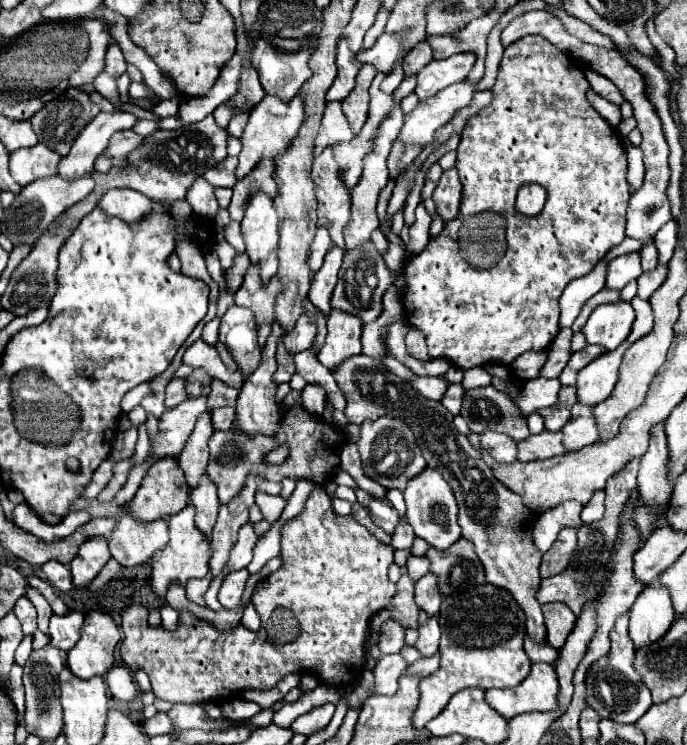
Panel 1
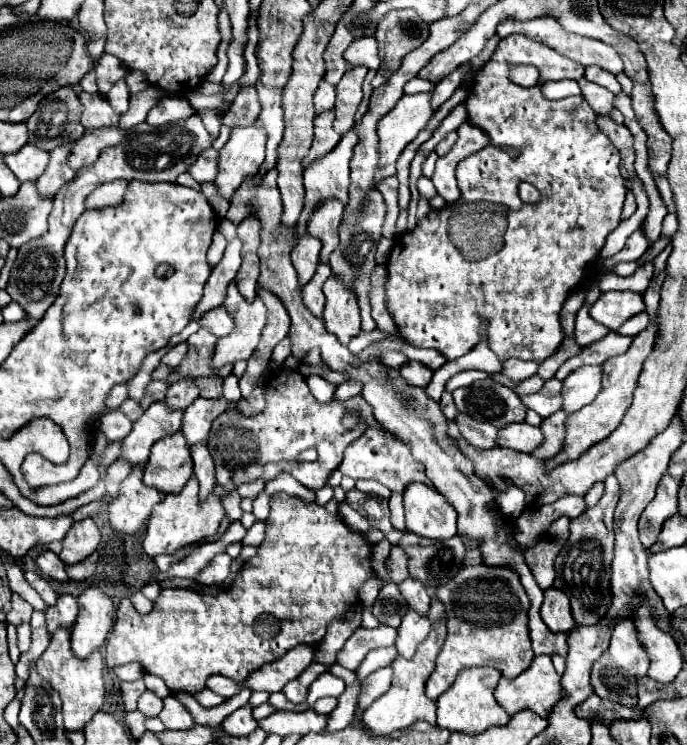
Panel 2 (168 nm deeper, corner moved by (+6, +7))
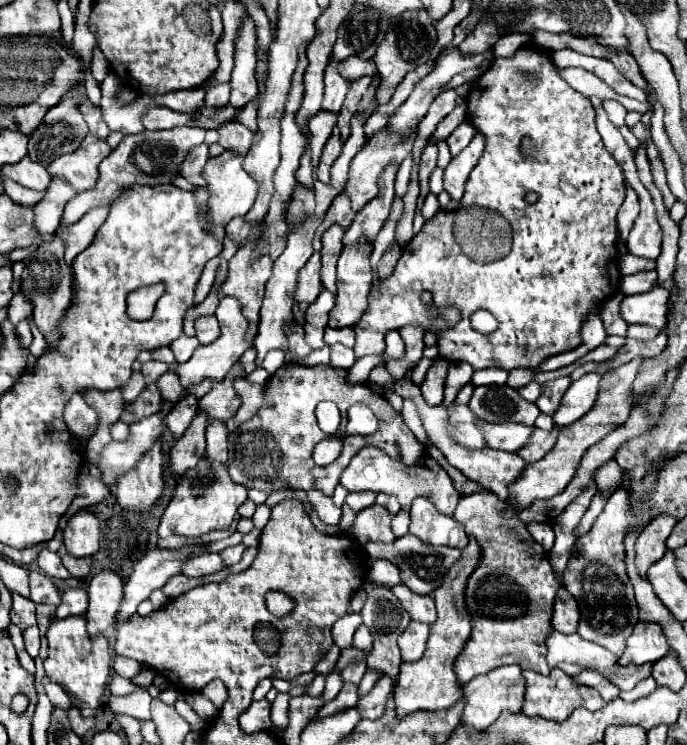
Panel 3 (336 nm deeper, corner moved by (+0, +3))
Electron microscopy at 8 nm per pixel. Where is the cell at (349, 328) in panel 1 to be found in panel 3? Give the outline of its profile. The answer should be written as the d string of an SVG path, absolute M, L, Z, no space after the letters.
M367 243L343 247L337 261L337 295L329 317L329 327L353 327L365 313L367 295L373 281L369 255L371 247Z

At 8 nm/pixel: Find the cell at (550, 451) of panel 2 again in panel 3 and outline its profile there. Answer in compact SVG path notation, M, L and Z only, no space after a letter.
M555 425L551 431L535 429L535 431L533 431L533 437L531 437L529 443L519 451L519 455L521 455L527 463L539 461L539 459L545 457L545 455L553 449L553 445L557 443L557 431L559 431L557 425Z

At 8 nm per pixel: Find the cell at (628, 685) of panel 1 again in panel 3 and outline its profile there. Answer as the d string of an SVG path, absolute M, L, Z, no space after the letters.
M637 623L633 633L627 639L625 651L619 657L621 667L625 665L641 665L641 663L655 663L669 651L667 639L661 633L657 623Z

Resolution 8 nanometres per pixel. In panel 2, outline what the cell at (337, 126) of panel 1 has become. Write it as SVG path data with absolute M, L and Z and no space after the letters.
M325 111L323 115L315 117L315 139L313 139L313 147L309 151L309 155L303 159L303 167L307 169L313 161L317 161L319 157L327 155L329 151L335 149L335 145L339 143L341 135L333 131L333 111Z

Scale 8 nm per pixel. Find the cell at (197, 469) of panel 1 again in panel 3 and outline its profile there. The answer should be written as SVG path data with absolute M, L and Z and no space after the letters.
M233 367L233 371L229 371L229 375L221 381L221 383L213 383L211 391L199 399L199 411L205 411L209 421L223 421L227 423L239 409L241 399L237 397L235 389L233 389L233 379L243 375L241 367Z

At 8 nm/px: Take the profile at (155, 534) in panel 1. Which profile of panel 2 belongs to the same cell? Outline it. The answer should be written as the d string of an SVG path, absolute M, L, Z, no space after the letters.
M133 467L129 477L121 483L117 497L109 503L109 523L117 533L135 535L145 529L153 507L161 501L161 493L143 485L143 469Z

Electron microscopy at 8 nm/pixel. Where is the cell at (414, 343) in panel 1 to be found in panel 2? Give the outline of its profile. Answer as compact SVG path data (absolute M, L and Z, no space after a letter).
M375 329L373 333L366 333L361 331L356 337L354 337L347 348L353 354L357 354L363 350L363 348L371 345L373 341L379 341L379 339L383 339L383 337L391 337L391 339L397 339L395 335L389 335L389 333L383 333L383 331L379 331L379 329Z

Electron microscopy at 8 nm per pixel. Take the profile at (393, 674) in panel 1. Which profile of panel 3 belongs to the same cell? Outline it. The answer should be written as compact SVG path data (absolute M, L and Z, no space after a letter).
M383 677L375 683L375 687L361 699L359 703L359 711L363 719L377 719L385 713L389 695L393 689L393 679L391 677Z

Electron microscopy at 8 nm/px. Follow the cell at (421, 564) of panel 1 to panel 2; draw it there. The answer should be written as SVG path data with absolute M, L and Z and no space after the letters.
M393 547L391 549L391 555L387 559L387 571L389 571L389 577L395 583L401 583L403 579L409 577L409 571L407 571L407 555L403 553L403 549L399 549L399 547Z

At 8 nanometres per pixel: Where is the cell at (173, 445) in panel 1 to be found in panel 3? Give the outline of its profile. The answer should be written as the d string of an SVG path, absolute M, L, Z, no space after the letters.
M155 413L133 423L129 429L131 435L127 441L111 441L101 455L101 479L107 485L113 485L119 475L133 469L137 461L143 459L145 451L149 451L149 447L153 447L153 443L163 437L167 427L163 423L161 413Z

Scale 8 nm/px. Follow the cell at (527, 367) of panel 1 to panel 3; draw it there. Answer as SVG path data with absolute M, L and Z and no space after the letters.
M517 369L517 371L509 371L507 385L513 387L513 389L521 389L521 387L525 387L527 383L533 381L533 375L535 375L533 371L521 371L521 369Z

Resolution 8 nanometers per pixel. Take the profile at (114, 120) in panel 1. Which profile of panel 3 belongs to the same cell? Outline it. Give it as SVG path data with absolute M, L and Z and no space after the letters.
M53 177L49 187L45 189L45 197L35 205L35 227L41 233L53 233L59 227L59 219L63 215L63 207L69 199L73 199L77 191L65 183L61 177Z

